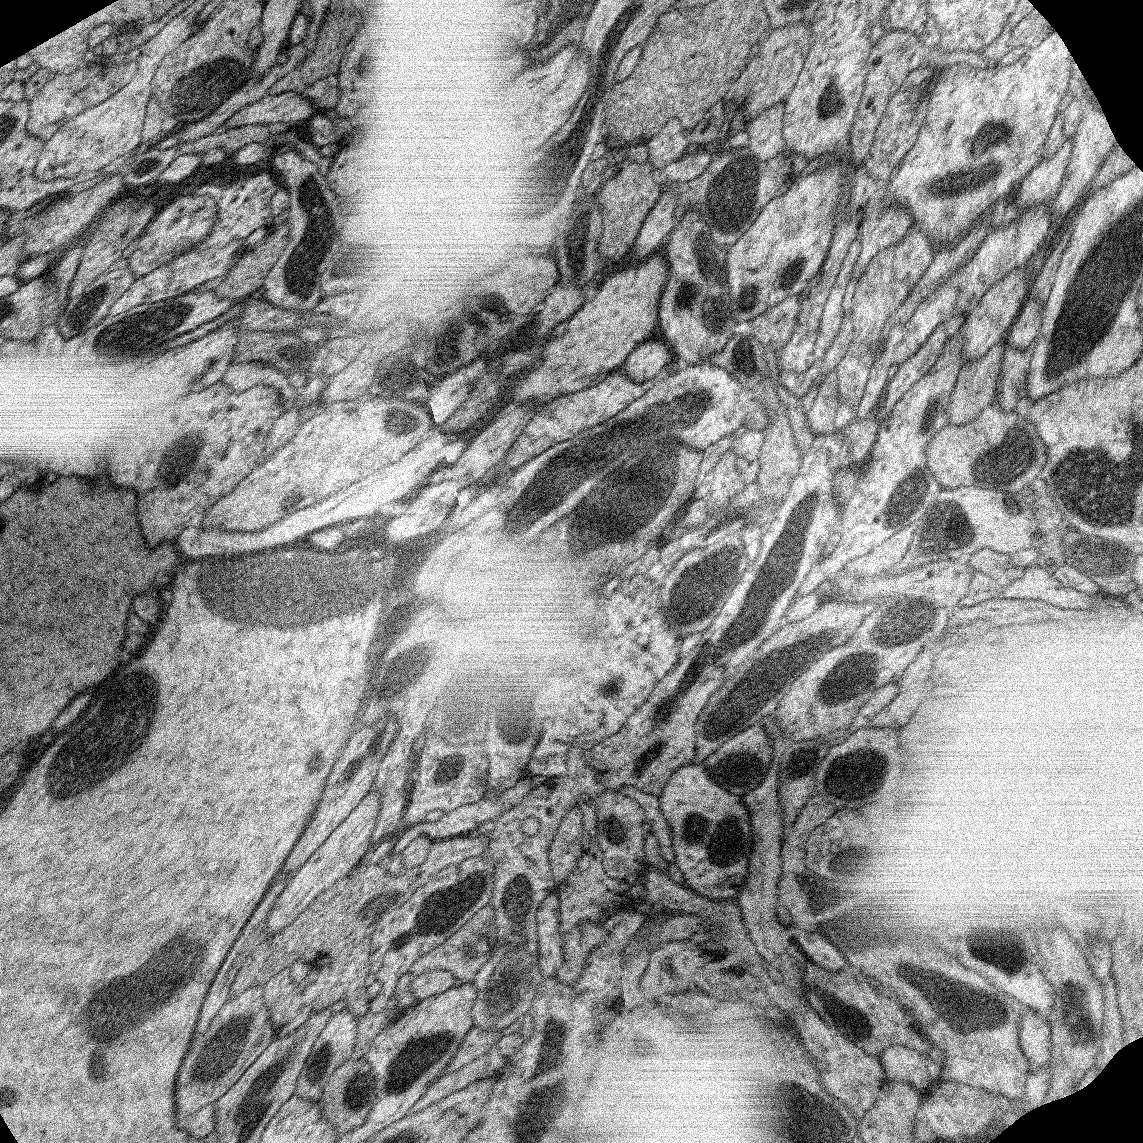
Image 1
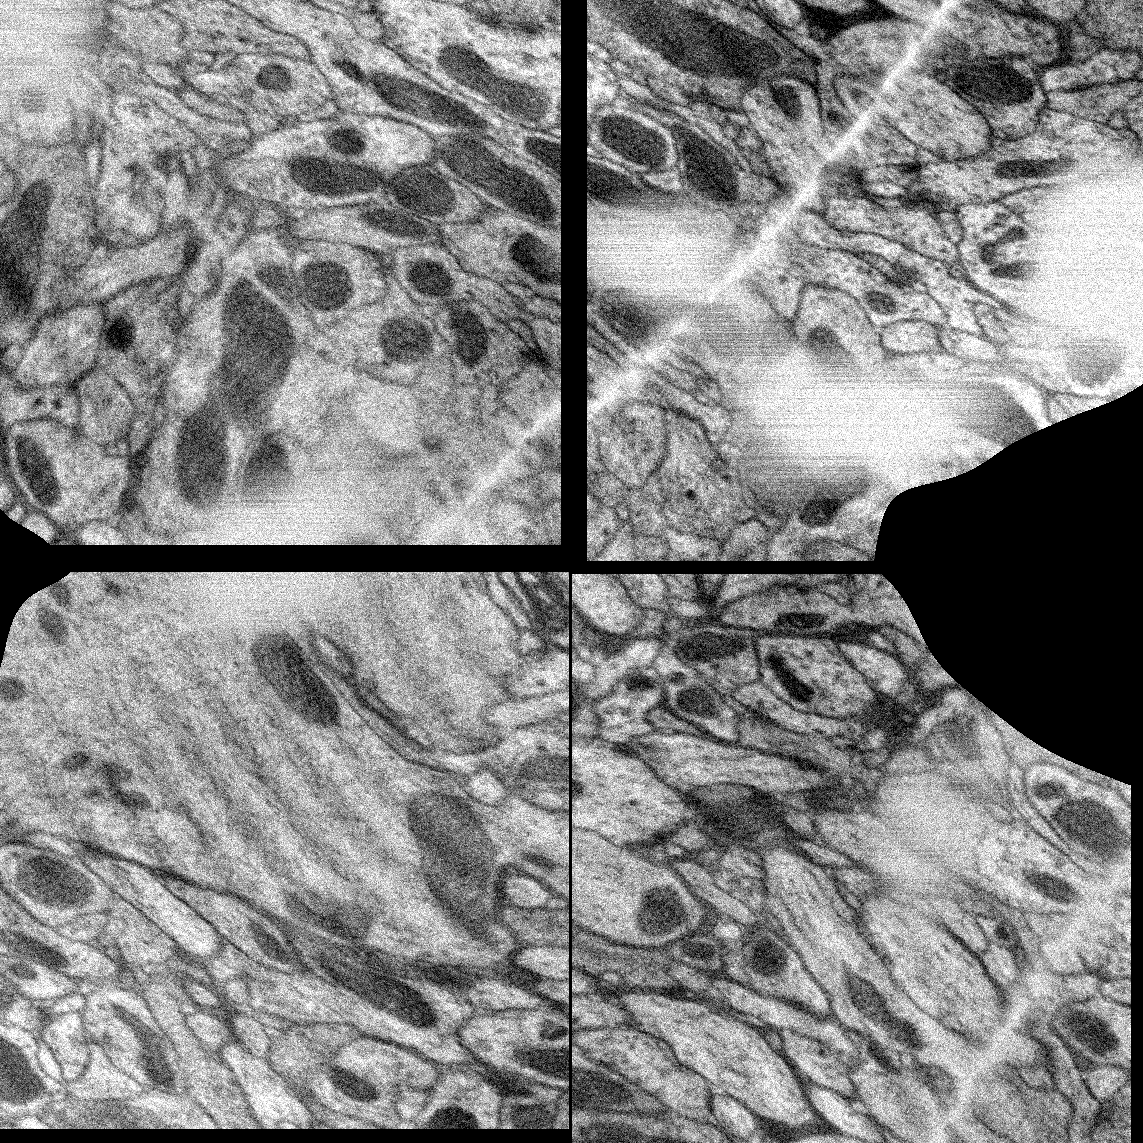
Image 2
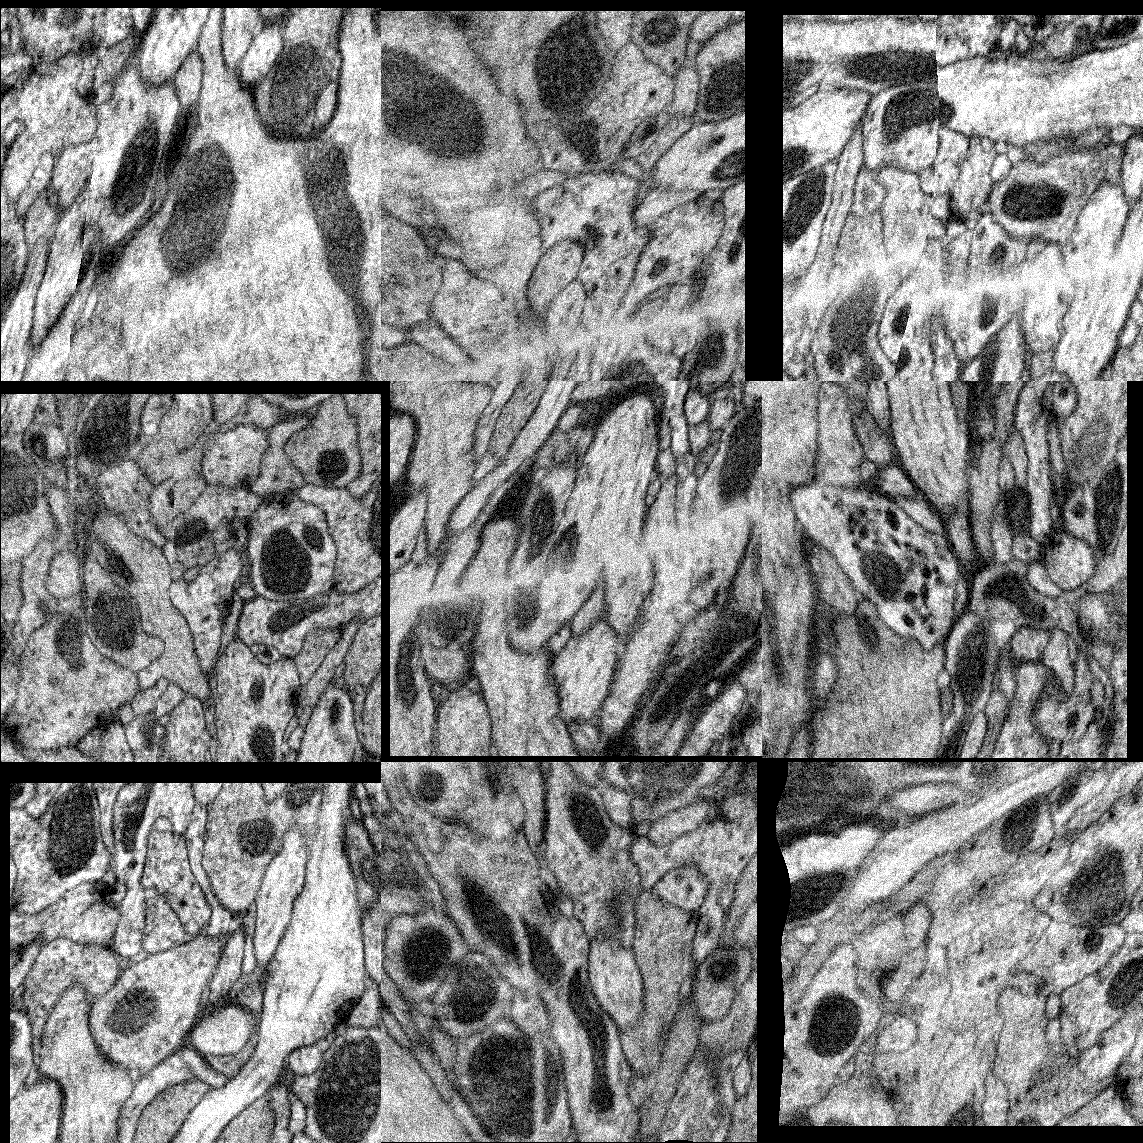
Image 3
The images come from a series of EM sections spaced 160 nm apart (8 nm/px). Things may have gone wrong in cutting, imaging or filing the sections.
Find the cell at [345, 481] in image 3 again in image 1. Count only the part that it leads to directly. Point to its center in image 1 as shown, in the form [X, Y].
[1039, 24]

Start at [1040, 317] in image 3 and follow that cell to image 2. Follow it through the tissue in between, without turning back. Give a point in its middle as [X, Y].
[647, 1061]

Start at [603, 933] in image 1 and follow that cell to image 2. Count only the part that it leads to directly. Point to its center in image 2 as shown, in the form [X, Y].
[149, 35]

